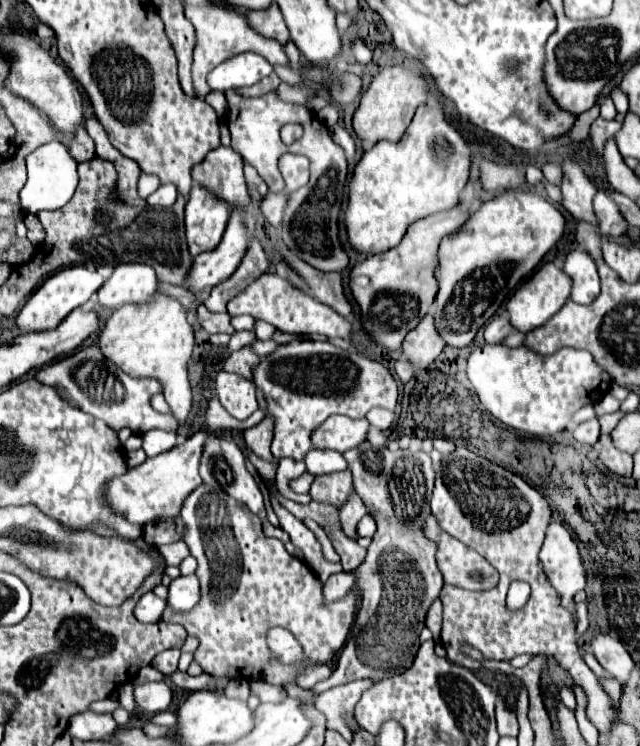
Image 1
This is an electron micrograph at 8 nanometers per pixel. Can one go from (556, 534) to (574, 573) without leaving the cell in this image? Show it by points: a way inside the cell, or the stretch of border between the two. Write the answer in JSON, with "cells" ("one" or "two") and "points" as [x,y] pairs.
{"cells":"one","points":[[569,553]]}

